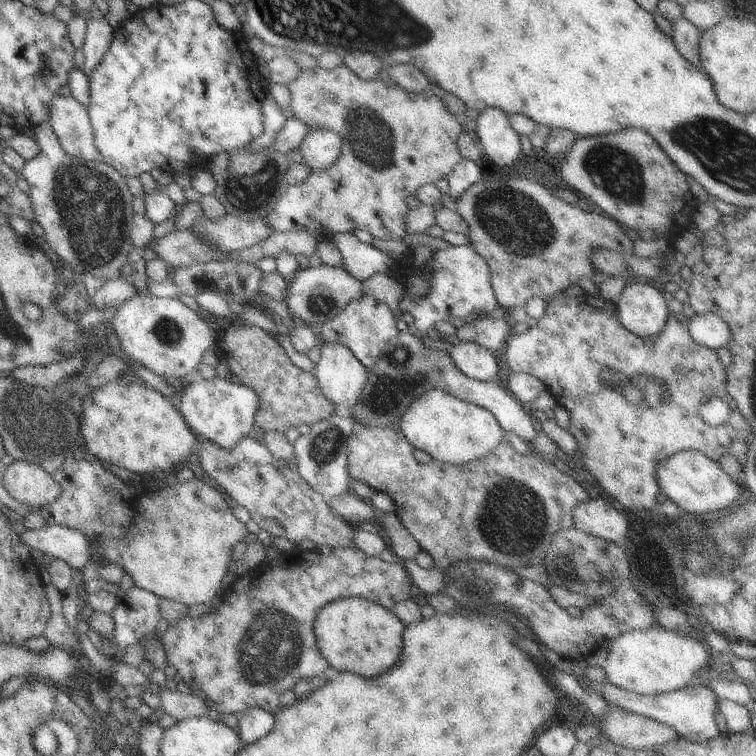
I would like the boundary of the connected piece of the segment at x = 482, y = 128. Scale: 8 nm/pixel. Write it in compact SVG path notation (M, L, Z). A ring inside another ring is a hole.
M487 108L479 113L476 122L476 140L481 142L483 152L497 165L512 165L518 160L522 153L520 135L510 124L509 115L499 108Z

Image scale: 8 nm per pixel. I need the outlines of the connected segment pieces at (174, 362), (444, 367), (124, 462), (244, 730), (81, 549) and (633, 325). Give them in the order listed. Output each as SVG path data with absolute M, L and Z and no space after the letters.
M139 294L117 310L112 327L122 350L128 356L168 378L182 378L197 369L203 362L204 352L218 339L218 332L212 330L194 309L180 302L177 297Z
M398 331L386 346L380 360L376 362L369 372L368 380L358 404L351 409L351 417L358 420L356 424L361 428L384 428L385 426L397 426L403 412L408 406L426 391L440 389L451 394L454 398L481 406L490 410L498 424L502 426L504 433L512 432L520 436L529 444L538 436L538 433L531 422L529 408L521 404L516 398L511 398L502 387L498 386L496 380L479 381L468 378L460 372L448 352L426 348L420 338L412 336L410 332Z
M141 382L108 384L83 398L83 444L108 465L116 464L140 474L178 469L197 451L198 438L186 424L180 409L161 392Z
M252 708L241 714L237 733L242 748L264 738L274 728L275 722L275 714L266 712L262 708Z
M48 525L38 529L24 530L20 542L28 550L40 550L55 558L65 560L72 570L82 570L93 559L90 556L90 540L82 530L66 526Z
M636 281L627 287L622 285L620 297L615 301L622 326L638 337L650 338L658 336L666 328L671 316L667 307L668 303L662 293L646 281Z

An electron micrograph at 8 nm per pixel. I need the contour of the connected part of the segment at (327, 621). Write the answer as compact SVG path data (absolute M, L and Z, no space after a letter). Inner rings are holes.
M350 597L330 602L316 614L314 632L316 634L317 647L324 654L324 658L330 662L329 666L335 673L341 673L342 670L374 678L390 670L402 652L403 632L407 626L391 611L386 610L383 606L376 604L366 598Z

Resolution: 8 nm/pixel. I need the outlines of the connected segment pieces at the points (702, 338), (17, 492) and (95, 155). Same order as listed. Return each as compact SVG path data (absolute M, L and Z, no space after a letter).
M713 312L697 314L694 318L687 321L690 336L696 344L706 346L710 350L720 350L728 347L732 340L730 328L720 316Z
M13 461L3 473L6 492L18 502L36 509L54 502L62 492L61 486L40 465Z
M58 94L50 105L49 125L58 136L62 148L70 156L88 162L100 161L100 152L94 144L94 133L88 110L76 98Z

